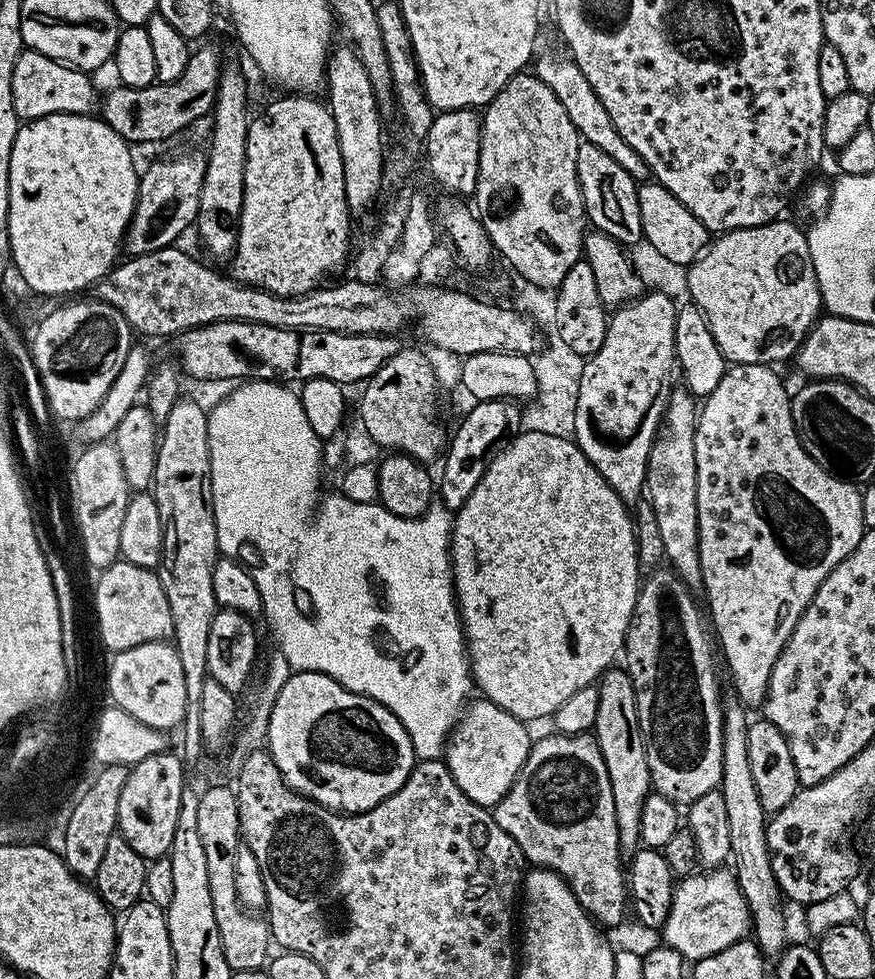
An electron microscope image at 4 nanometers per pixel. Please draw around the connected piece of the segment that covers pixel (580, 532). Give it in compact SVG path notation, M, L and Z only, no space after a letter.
M521 431L500 453L487 461L481 481L473 493L455 513L452 521L452 587L456 594L456 606L460 609L460 622L464 626L464 639L468 649L470 671L483 699L494 702L506 714L525 722L551 718L570 698L570 694L582 690L582 686L596 684L600 677L613 667L615 656L621 655L628 628L632 625L632 612L636 608L636 595L640 593L642 579L638 572L636 557L636 529L629 505L594 470L594 466L582 454L575 439L550 437L548 434Z

